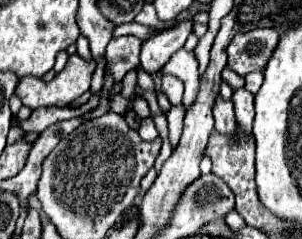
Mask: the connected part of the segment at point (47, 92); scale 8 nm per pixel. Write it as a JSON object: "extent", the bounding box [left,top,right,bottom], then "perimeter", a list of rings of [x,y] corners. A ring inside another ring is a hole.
{"extent":[16,55,96,109],"perimeter":[[[70,55],[66,67],[50,83],[36,77],[22,77],[16,95],[30,109],[66,107],[90,89],[94,69],[96,63],[86,63],[78,55]]]}

